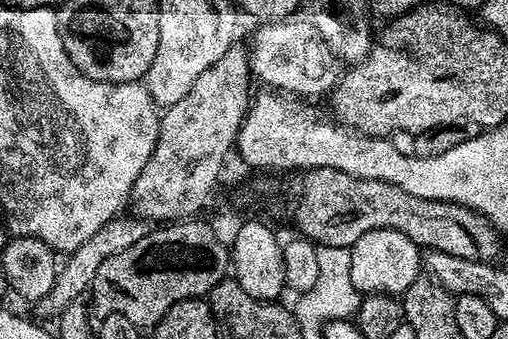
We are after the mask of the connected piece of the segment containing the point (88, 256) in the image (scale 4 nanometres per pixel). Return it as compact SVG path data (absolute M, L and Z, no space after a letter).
M116 216L101 228L97 228L97 232L93 232L93 236L89 236L89 240L85 240L85 244L81 244L81 248L66 255L64 262L67 263L63 262L58 267L58 274L53 280L52 288L43 299L34 303L33 310L40 314L40 316L38 315L40 319L58 319L59 315L65 312L65 308L69 308L69 304L80 301L88 293L97 268L101 268L101 264L106 258L117 256L117 252L125 252L125 248L133 248L133 244L137 244L137 240L141 240L149 232L148 223L144 219L134 216L123 217Z

